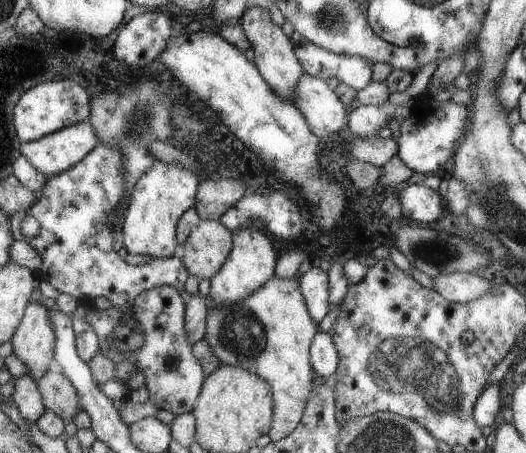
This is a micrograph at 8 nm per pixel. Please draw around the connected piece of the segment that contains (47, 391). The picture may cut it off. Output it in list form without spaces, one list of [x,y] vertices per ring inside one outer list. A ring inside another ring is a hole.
[[[48,372],[39,382],[48,410],[55,411],[68,422],[81,411],[81,397],[72,380],[62,372]]]

